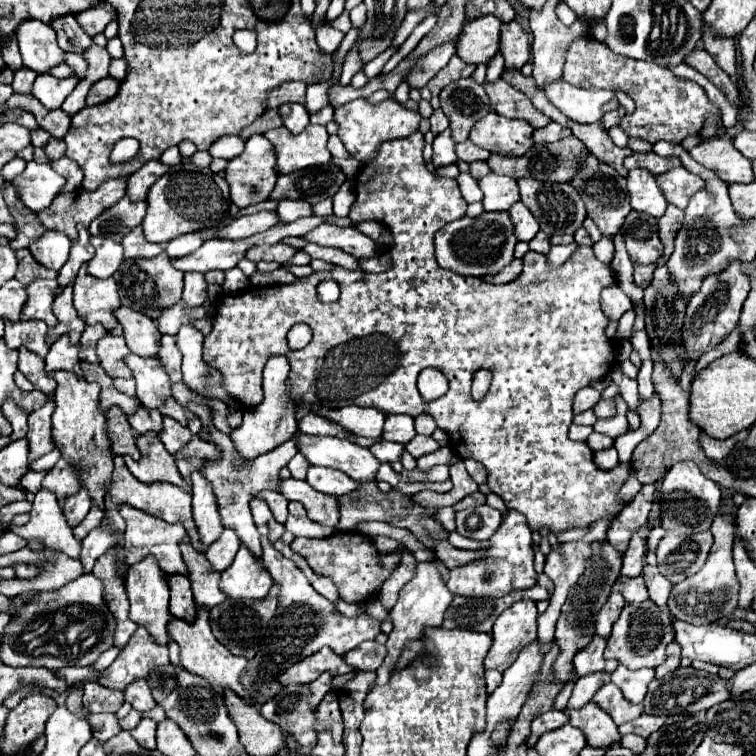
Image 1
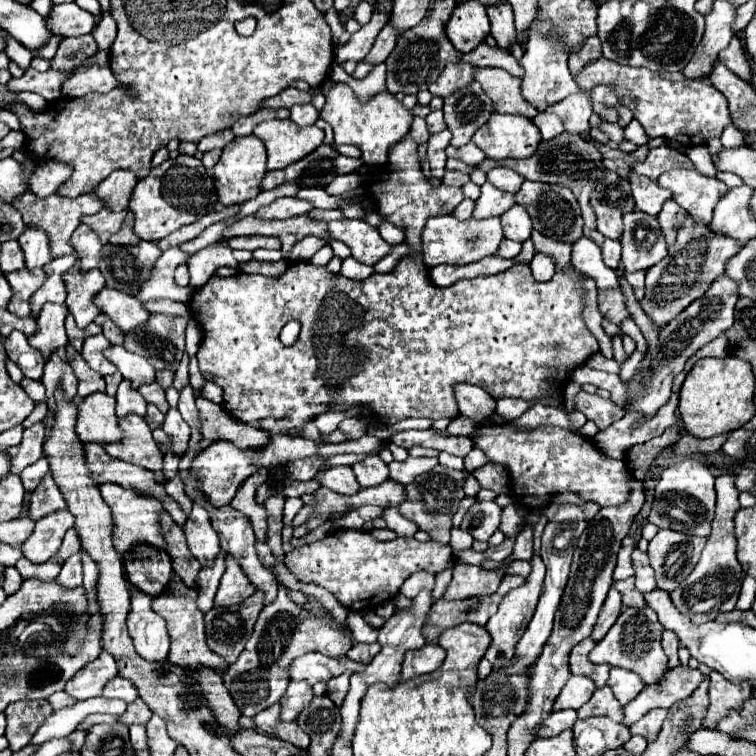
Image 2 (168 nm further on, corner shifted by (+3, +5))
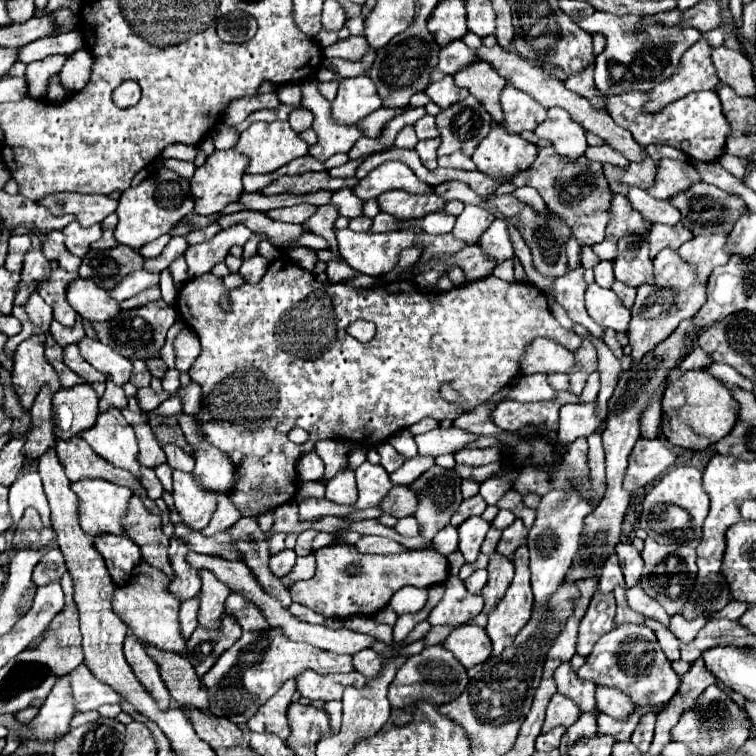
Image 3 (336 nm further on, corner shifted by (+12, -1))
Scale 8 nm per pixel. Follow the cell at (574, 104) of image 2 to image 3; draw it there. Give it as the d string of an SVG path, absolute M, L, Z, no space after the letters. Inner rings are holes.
M550 108L548 118L534 132L540 138L550 138L554 150L570 160L580 158L588 148L584 128L576 124L562 108Z

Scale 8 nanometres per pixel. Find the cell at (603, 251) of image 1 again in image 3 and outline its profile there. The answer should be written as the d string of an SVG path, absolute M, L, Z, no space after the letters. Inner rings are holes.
M600 260L598 266L594 268L596 284L602 288L610 288L614 282L614 272L612 272L612 262L610 260Z

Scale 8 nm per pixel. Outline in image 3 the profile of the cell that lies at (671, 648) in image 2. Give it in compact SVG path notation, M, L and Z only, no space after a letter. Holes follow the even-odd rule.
M646 620L644 624L654 630L656 638L658 638L658 642L660 642L664 654L666 654L666 658L668 658L670 662L680 660L680 642L678 642L678 638L676 638L666 626L662 626L662 624L656 622L656 620Z

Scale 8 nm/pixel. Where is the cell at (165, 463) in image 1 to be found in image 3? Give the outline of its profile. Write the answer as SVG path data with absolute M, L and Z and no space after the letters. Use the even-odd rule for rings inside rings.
M112 408L102 412L94 428L82 432L82 438L98 456L110 464L130 470L136 478L142 476L138 464L138 442L132 426L126 422L120 410Z

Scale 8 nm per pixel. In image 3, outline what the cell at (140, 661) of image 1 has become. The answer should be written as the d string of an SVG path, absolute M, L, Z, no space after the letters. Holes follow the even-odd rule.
M66 674L56 682L44 706L40 708L40 714L30 722L34 726L32 740L40 742L54 740L56 734L70 730L70 720L74 712L76 706L72 704L72 694L70 694L70 674Z

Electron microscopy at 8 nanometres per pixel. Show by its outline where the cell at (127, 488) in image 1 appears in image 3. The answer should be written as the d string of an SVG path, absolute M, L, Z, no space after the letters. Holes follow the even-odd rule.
M74 436L72 440L58 440L56 452L58 452L58 458L60 458L70 482L76 482L82 478L102 478L102 480L126 486L136 496L142 498L144 506L150 512L156 512L158 516L162 514L160 508L156 506L156 502L146 496L144 486L132 476L132 472L128 472L124 468L116 468L116 466L108 464L104 458L96 456L96 452L92 452L92 448L86 444L84 438Z

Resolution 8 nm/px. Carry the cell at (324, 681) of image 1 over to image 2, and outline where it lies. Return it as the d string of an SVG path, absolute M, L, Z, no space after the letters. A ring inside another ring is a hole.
M291 682L287 686L287 692L283 694L283 698L279 700L279 704L281 704L279 720L293 722L297 718L297 714L311 702L311 698L313 698L311 684L307 684L307 682Z

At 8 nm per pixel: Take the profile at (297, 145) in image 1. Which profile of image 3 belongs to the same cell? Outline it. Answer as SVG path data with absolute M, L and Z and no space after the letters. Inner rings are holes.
M254 122L240 134L234 148L250 158L248 174L268 174L308 154L308 144L288 122Z

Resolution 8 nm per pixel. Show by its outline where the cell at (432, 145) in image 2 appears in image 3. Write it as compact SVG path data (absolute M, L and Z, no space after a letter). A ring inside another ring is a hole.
M432 138L432 140L420 140L416 144L416 152L420 154L420 160L422 164L428 168L428 170L434 170L438 166L436 162L436 148L440 146L440 138Z

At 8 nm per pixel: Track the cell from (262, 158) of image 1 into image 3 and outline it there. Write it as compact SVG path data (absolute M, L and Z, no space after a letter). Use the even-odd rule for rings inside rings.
M234 148L228 150L214 150L214 154L200 166L196 168L190 186L192 186L192 196L196 200L196 214L210 216L216 212L222 212L228 204L238 202L240 194L244 192L242 188L242 176L246 174L248 168L248 156L242 152L236 152Z

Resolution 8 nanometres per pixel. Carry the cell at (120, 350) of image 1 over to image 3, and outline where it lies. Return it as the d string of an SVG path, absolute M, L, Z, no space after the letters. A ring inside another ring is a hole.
M70 344L64 348L64 364L74 370L78 376L82 376L88 384L92 382L106 382L106 376L102 372L98 372L96 368L92 368L82 356L76 344Z

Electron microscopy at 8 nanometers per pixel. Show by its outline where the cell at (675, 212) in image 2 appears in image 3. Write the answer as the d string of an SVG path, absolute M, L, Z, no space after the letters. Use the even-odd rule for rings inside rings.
M652 224L648 242L650 242L650 256L656 258L656 254L664 248L674 248L678 250L684 242L692 240L692 232L688 232L682 224Z

